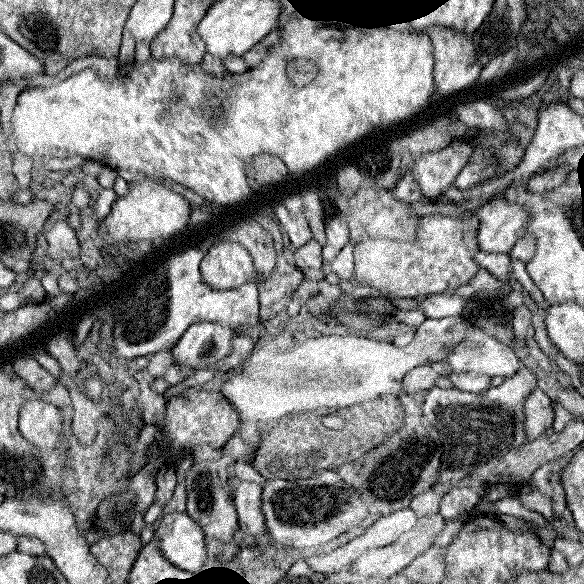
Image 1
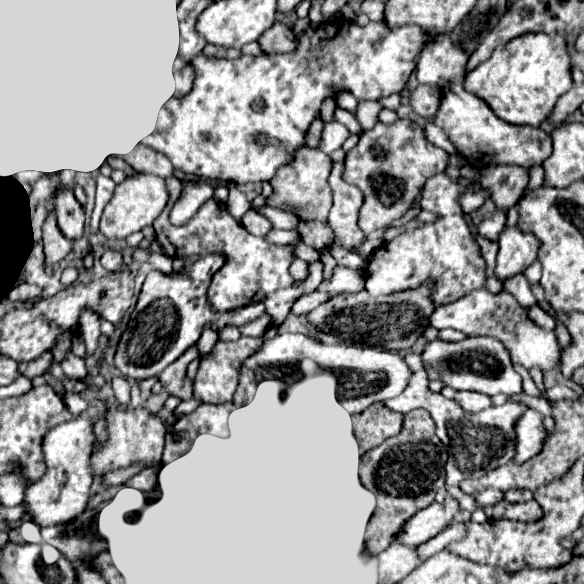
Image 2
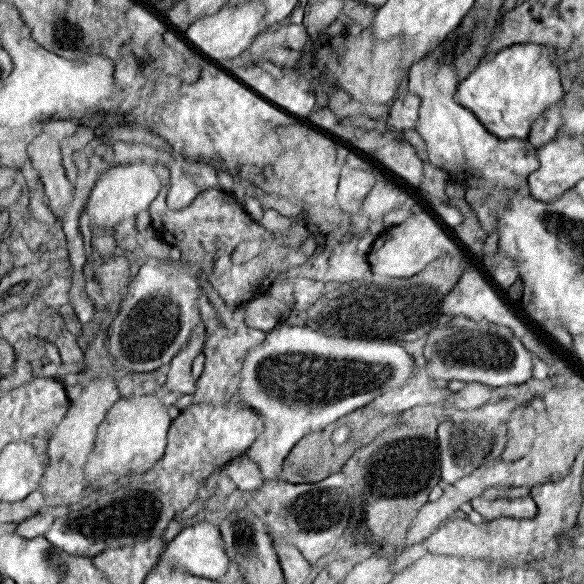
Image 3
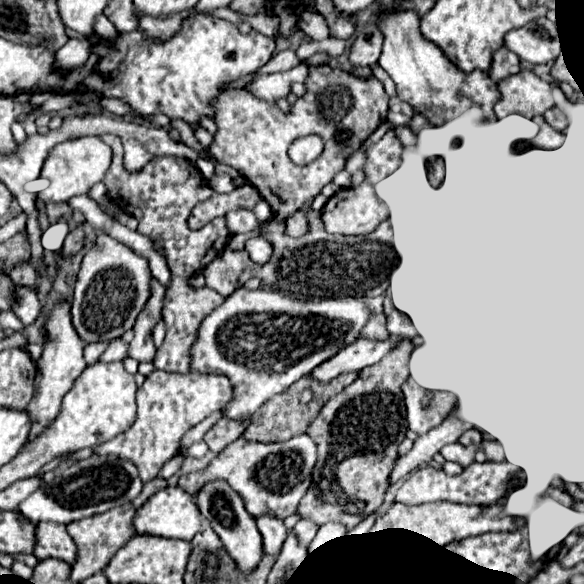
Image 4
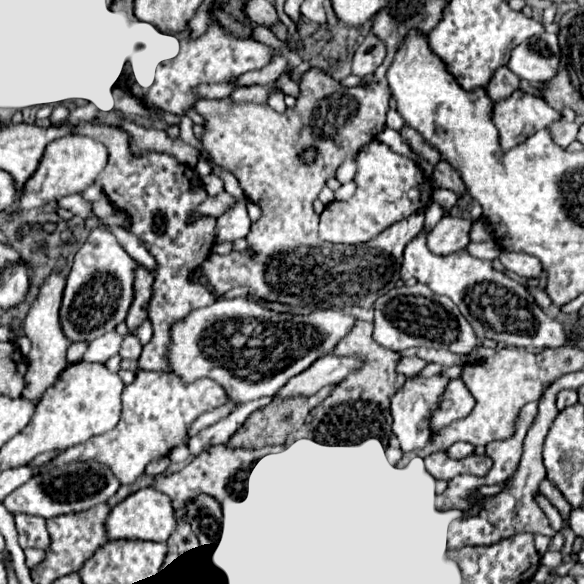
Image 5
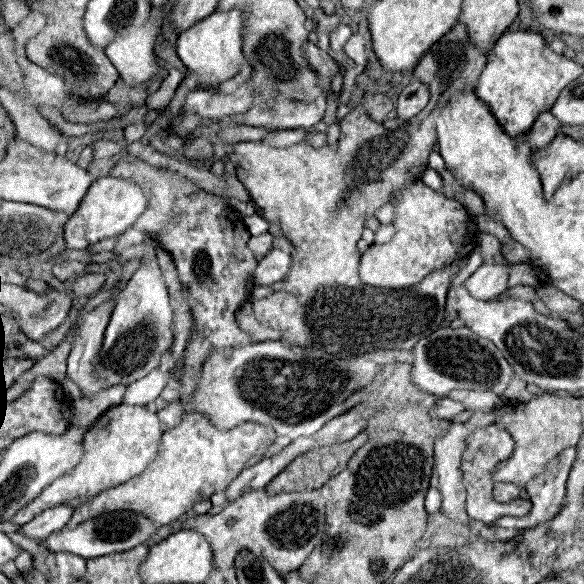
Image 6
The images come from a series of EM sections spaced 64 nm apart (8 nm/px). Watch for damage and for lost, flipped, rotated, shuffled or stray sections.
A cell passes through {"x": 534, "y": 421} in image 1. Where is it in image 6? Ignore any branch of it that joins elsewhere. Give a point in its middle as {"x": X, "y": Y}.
{"x": 491, "y": 446}

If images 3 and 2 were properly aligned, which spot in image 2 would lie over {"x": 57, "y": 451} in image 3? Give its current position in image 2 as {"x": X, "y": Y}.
{"x": 53, "y": 457}

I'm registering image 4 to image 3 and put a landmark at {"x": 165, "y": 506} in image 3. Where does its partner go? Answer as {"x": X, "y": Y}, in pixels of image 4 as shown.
{"x": 138, "y": 469}

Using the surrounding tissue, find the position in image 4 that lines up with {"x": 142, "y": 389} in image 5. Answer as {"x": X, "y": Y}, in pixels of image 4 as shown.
{"x": 156, "y": 389}

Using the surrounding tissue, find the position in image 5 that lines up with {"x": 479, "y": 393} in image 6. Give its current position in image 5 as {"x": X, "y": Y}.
{"x": 437, "y": 350}

